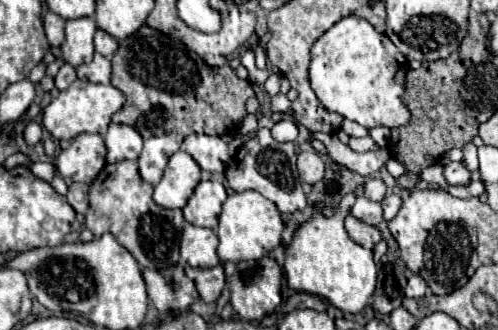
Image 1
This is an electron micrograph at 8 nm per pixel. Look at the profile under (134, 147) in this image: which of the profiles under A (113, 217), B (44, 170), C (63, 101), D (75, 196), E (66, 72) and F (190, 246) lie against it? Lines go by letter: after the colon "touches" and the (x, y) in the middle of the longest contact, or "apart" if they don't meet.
A: touches (121, 161)
B: touches (105, 149)
C: touches (107, 128)
D: apart
E: apart
F: apart

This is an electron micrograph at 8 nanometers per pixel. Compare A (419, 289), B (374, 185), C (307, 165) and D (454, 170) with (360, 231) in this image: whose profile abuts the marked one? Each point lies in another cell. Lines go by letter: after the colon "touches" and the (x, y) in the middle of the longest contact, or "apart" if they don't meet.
A: apart
B: apart
C: apart
D: apart

